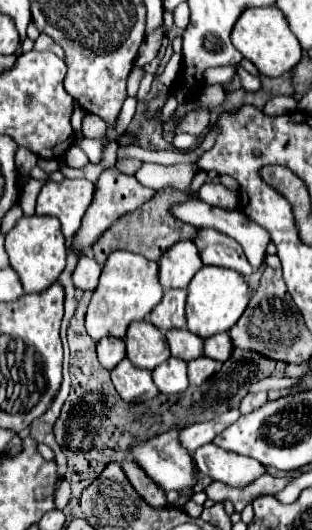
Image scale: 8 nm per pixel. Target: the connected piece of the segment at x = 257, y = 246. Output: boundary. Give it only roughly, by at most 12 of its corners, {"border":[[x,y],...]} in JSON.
{"border":[[187,201],[173,211],[195,227],[233,237],[257,269],[269,233],[241,211]]}

